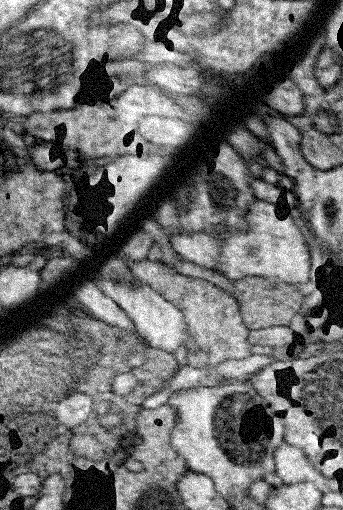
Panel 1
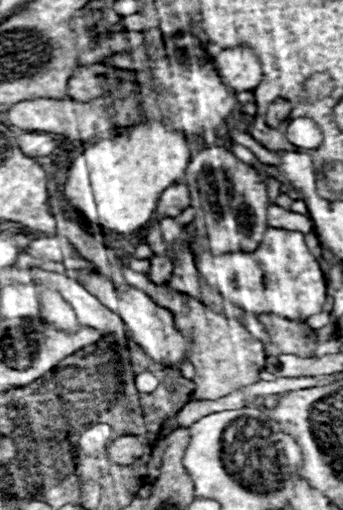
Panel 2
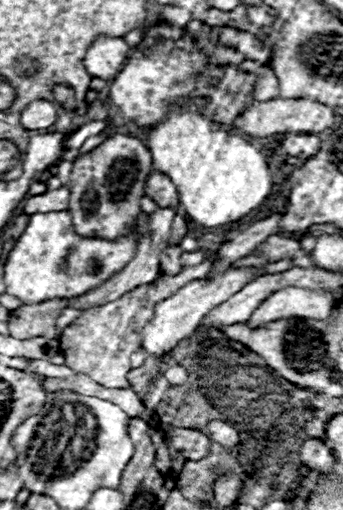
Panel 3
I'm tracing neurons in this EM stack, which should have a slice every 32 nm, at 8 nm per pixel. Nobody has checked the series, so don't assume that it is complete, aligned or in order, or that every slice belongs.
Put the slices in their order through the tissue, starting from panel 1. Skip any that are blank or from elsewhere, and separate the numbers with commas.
1, 2, 3

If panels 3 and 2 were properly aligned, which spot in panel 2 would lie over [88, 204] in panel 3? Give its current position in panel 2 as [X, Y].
[246, 218]

